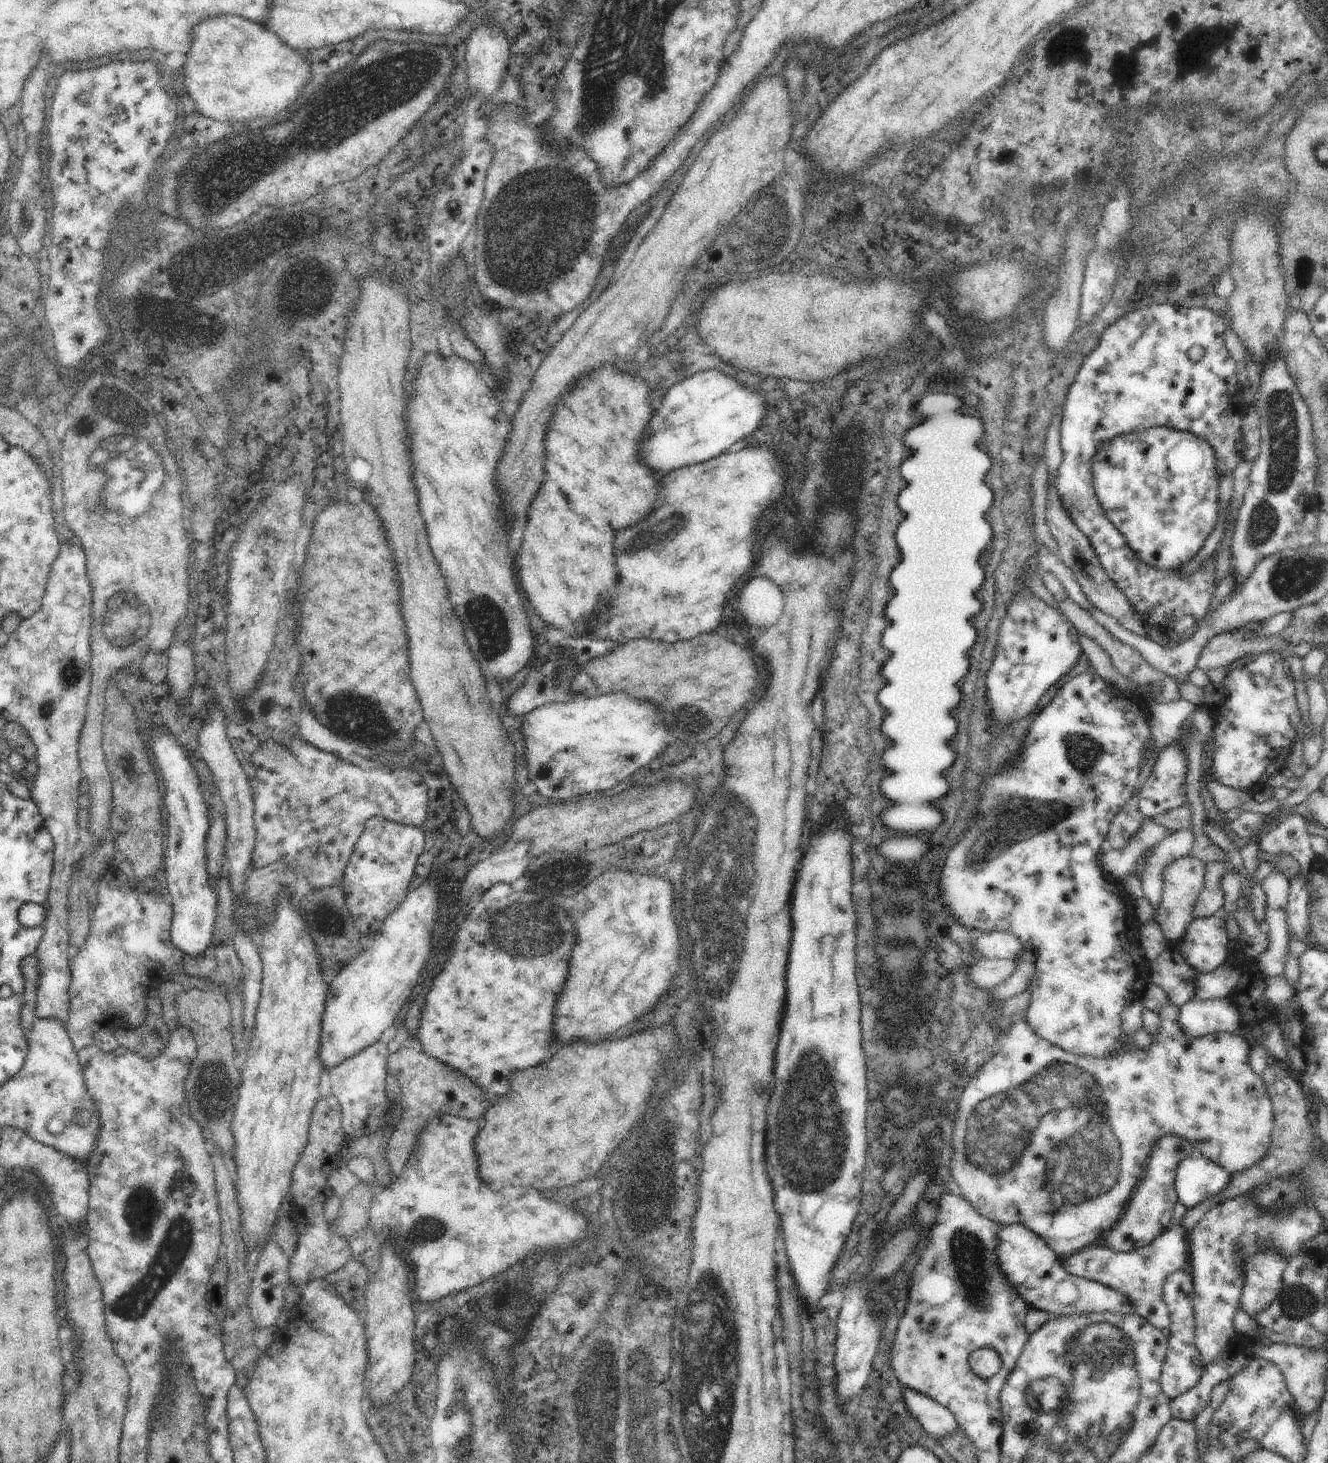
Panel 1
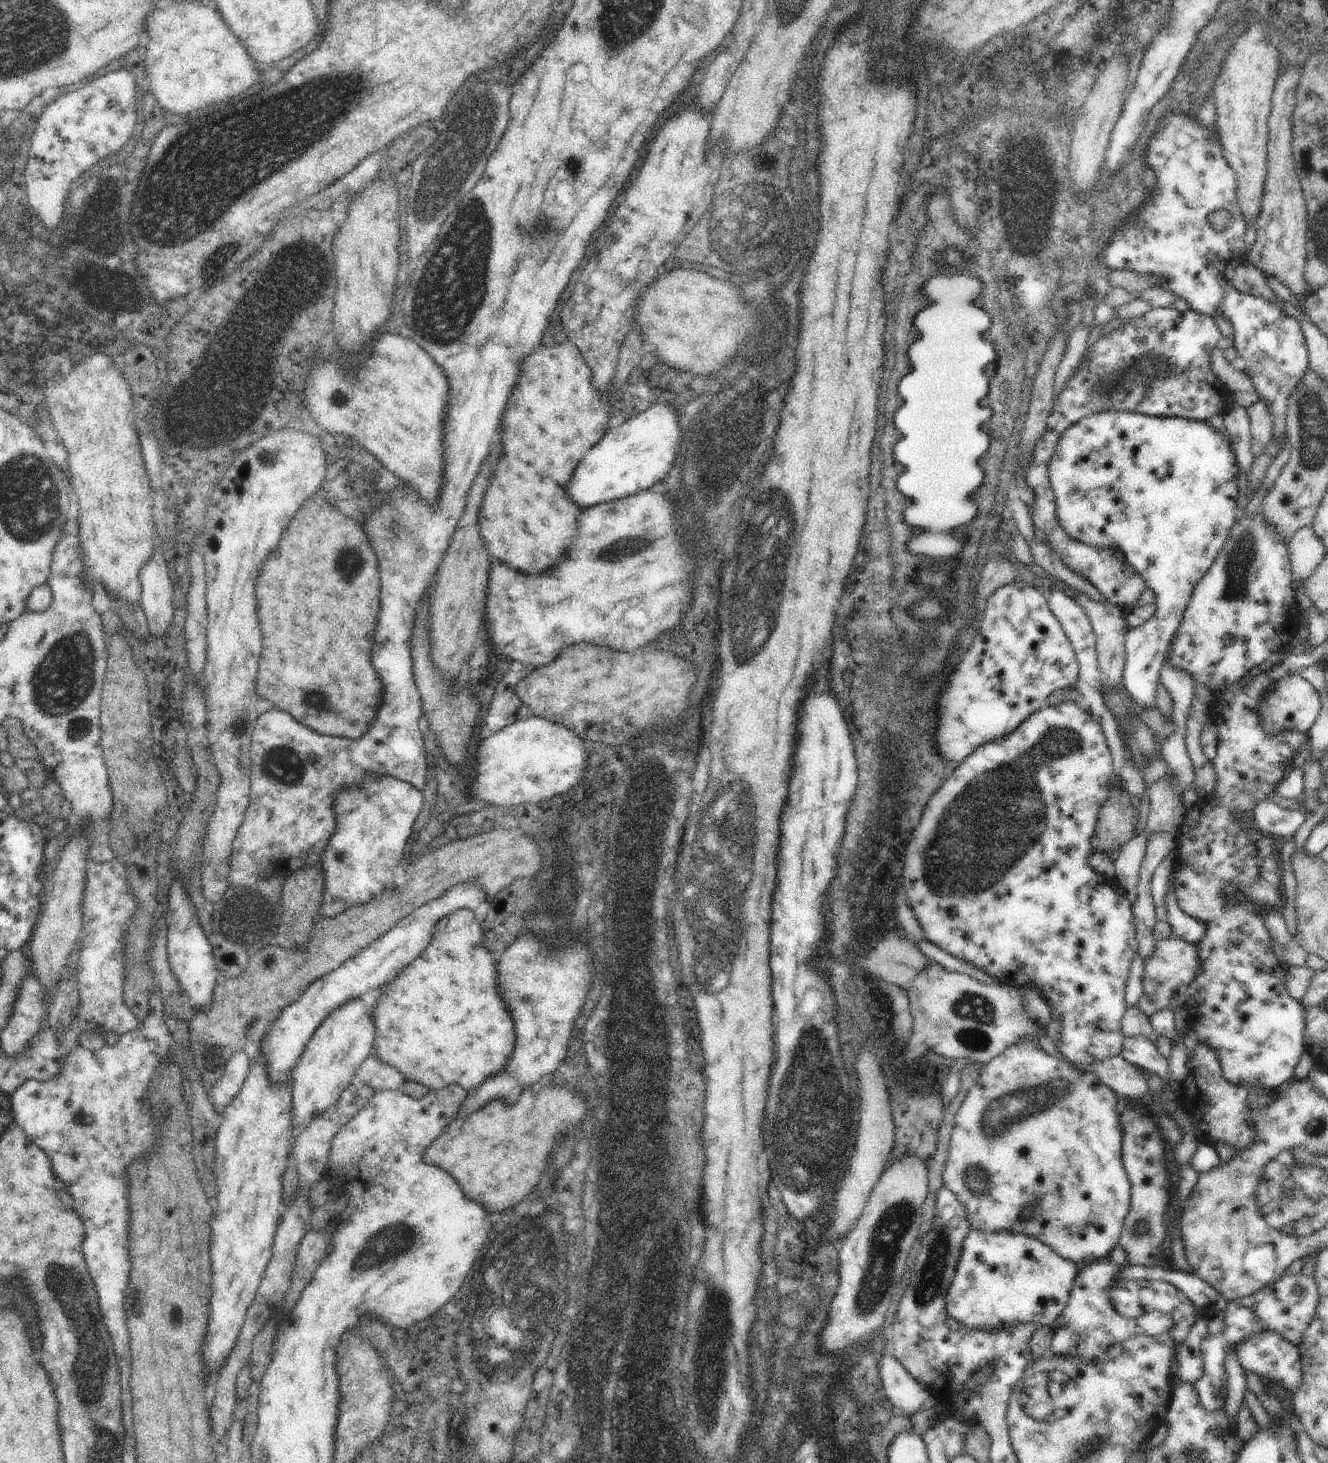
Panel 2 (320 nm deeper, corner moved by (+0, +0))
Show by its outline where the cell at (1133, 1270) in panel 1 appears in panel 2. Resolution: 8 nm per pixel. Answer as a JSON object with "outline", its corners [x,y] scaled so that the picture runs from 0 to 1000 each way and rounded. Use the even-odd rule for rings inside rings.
{"outline":[[[832,860],[831,861],[824,862],[820,865],[813,866],[807,882],[803,884],[804,889],[803,889],[800,897],[798,897],[798,900],[791,905],[794,911],[791,922],[796,928],[799,929],[809,928],[809,929],[816,930],[818,932],[823,933],[828,928],[828,926],[831,926],[837,919],[844,918],[846,916],[855,914],[855,913],[870,914],[882,910],[884,905],[884,902],[882,898],[873,896],[866,896],[857,900],[856,902],[850,902],[849,900],[843,899],[839,895],[839,893],[836,891],[835,882],[840,875],[842,875],[841,871],[844,869],[844,867],[847,865],[848,863],[846,865],[843,865],[837,862],[836,863],[834,860]]]}

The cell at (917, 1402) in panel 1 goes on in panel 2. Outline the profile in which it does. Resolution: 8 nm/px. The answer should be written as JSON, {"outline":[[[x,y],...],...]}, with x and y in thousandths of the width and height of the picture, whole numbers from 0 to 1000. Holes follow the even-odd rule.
{"outline":[[[665,925],[662,930],[662,941],[675,966],[684,967],[703,964],[706,954],[694,947],[673,927]]]}

